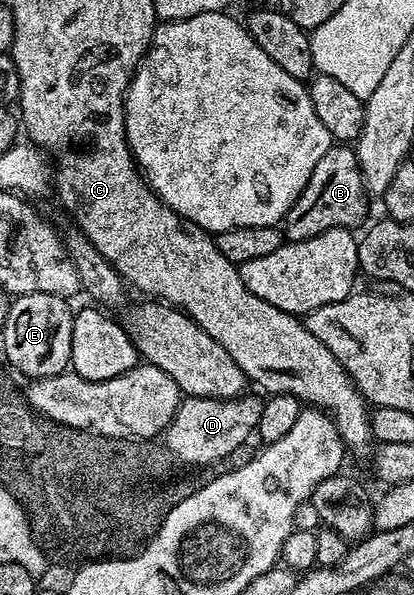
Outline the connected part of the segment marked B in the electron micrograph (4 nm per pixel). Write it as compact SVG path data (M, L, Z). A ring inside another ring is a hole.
M334 146L319 158L307 186L299 198L289 207L283 221L283 236L286 241L315 238L332 228L356 229L356 224L365 216L364 176L360 170L354 149L349 146Z

